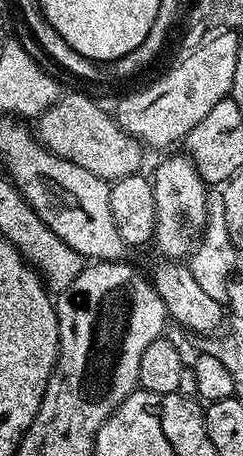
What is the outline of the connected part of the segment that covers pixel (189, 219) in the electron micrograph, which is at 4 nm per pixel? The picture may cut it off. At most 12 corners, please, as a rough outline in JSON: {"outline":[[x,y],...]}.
{"outline":[[188,154],[151,175],[158,256],[193,254],[210,192]]}

